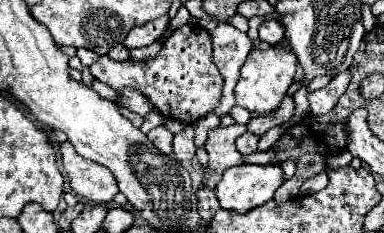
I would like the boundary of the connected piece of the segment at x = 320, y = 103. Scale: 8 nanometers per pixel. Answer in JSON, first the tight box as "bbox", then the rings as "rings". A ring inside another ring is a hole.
{"bbox":[309,70,351,116],"rings":[[[345,70],[345,72],[337,74],[325,88],[311,92],[309,94],[311,114],[313,116],[321,116],[321,114],[327,114],[329,110],[333,110],[333,106],[341,98],[341,94],[345,94],[349,82],[351,82],[351,74],[349,74],[349,70]]]}

